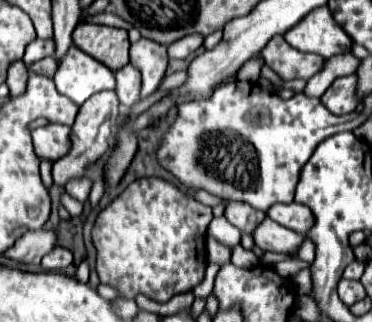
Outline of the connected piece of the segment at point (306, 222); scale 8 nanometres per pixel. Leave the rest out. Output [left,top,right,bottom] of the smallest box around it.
[268,202,312,234]

